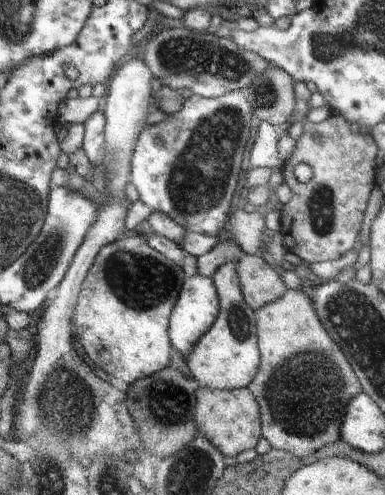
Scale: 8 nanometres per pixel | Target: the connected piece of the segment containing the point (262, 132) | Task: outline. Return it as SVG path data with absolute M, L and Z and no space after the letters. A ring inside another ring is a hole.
M262 121L258 126L256 142L250 150L250 169L272 168L277 173L284 167L278 154L278 141L281 129L270 122Z

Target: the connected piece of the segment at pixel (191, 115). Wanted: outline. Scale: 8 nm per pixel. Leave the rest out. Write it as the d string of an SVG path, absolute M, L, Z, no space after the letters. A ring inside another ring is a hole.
M241 91L226 92L218 97L202 97L193 95L182 104L182 108L176 110L176 114L168 114L167 118L158 124L152 126L146 126L143 132L140 134L133 154L130 160L130 182L136 188L141 200L151 210L162 212L170 216L176 224L182 226L188 232L196 232L206 236L221 237L225 234L225 221L230 213L230 205L234 191L236 190L237 181L241 171L242 160L244 158L244 149L250 137L250 130L252 130L252 108L248 103L248 100L244 93Z

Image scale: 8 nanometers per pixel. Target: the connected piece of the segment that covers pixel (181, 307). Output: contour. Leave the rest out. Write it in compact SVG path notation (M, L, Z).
M200 274L186 278L169 319L168 336L172 351L178 352L185 359L192 346L212 327L218 312L219 298L212 278Z

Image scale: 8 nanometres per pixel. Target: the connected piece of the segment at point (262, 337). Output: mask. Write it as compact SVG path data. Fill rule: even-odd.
M299 288L297 289L287 289L278 300L270 302L262 308L255 311L256 321L257 321L257 338L258 338L258 349L260 350L260 366L258 368L258 373L254 376L254 380L250 382L247 387L256 402L258 402L258 407L260 410L261 417L261 435L267 438L274 449L281 449L287 452L292 452L294 456L299 458L310 456L324 444L332 444L336 440L340 440L340 420L344 416L344 410L346 410L346 404L350 398L354 398L354 394L360 394L362 392L362 386L358 378L354 375L352 368L348 360L344 358L342 350L339 348L339 344L336 344L332 340L332 336L326 332L326 328L322 326L322 322L318 320L318 314L316 314L316 308L314 308L314 302L302 292Z

